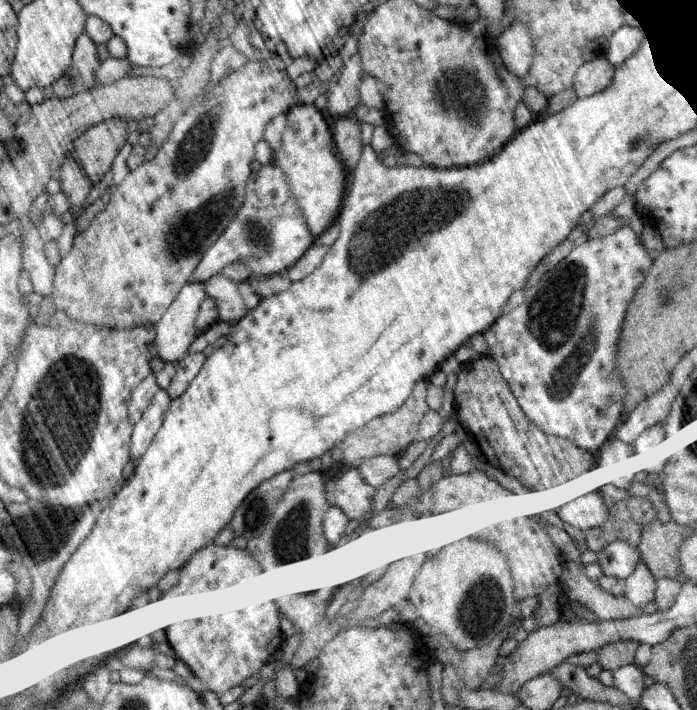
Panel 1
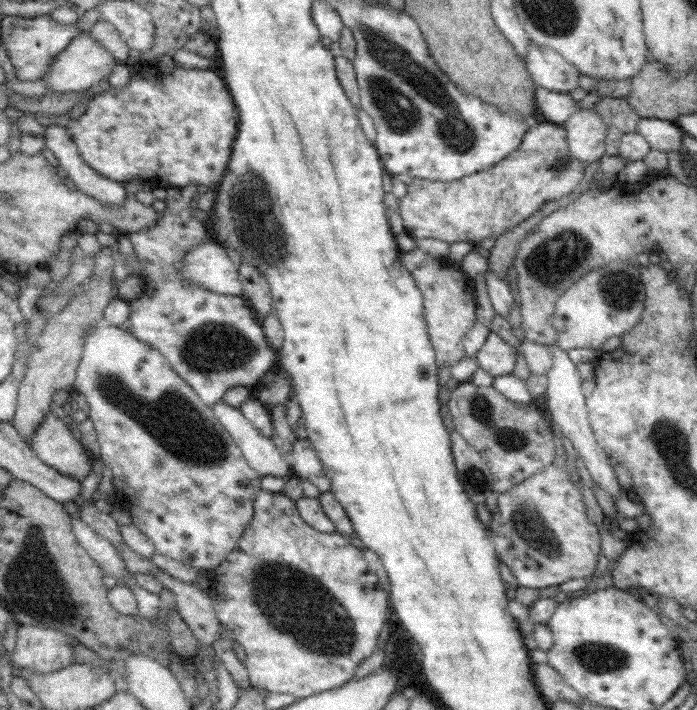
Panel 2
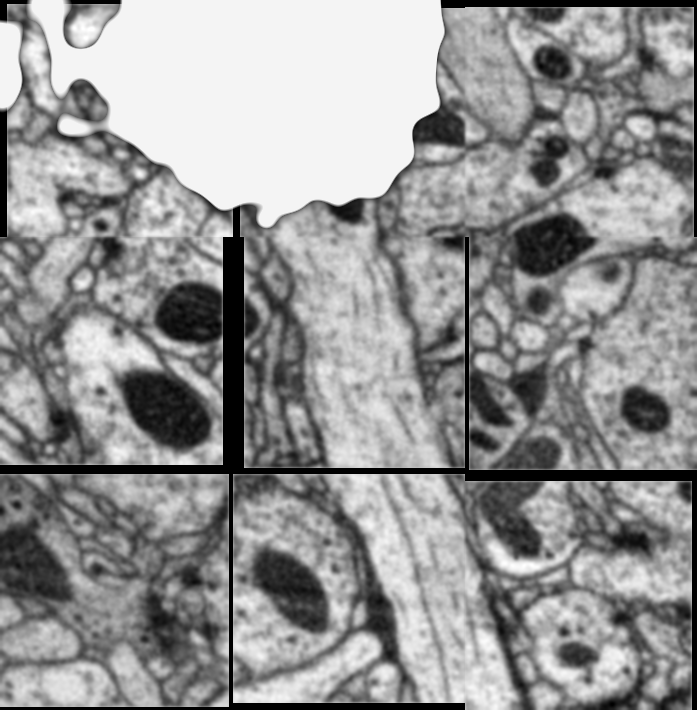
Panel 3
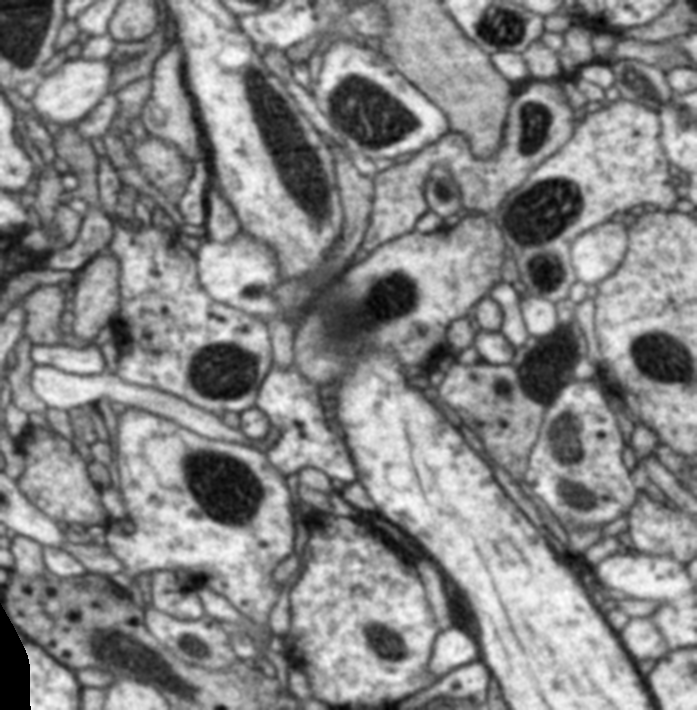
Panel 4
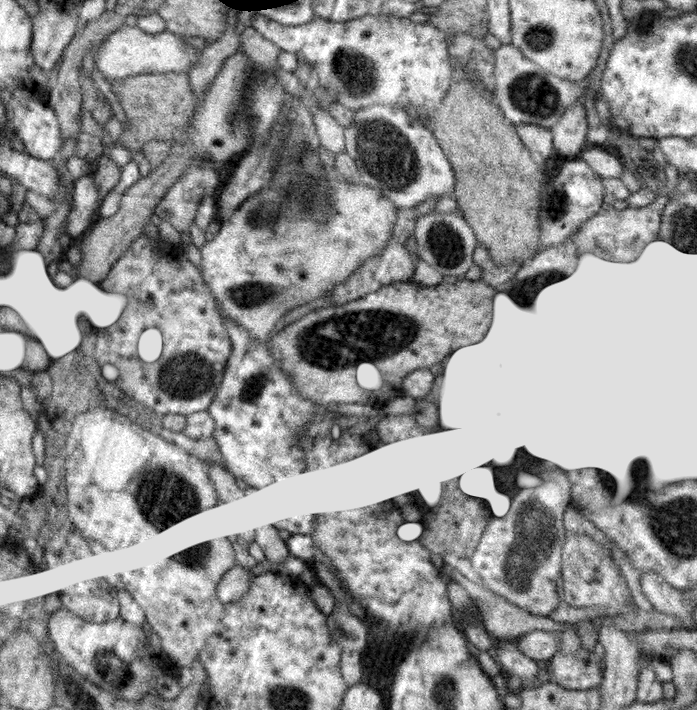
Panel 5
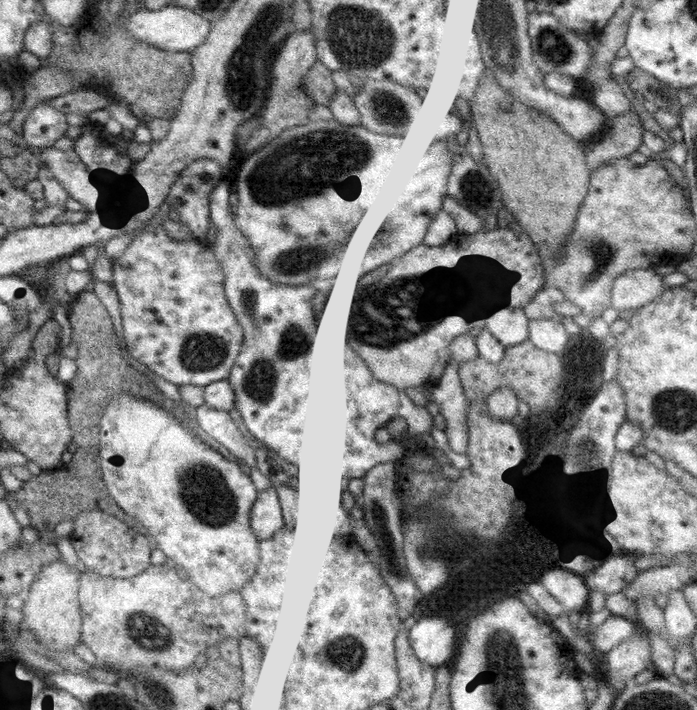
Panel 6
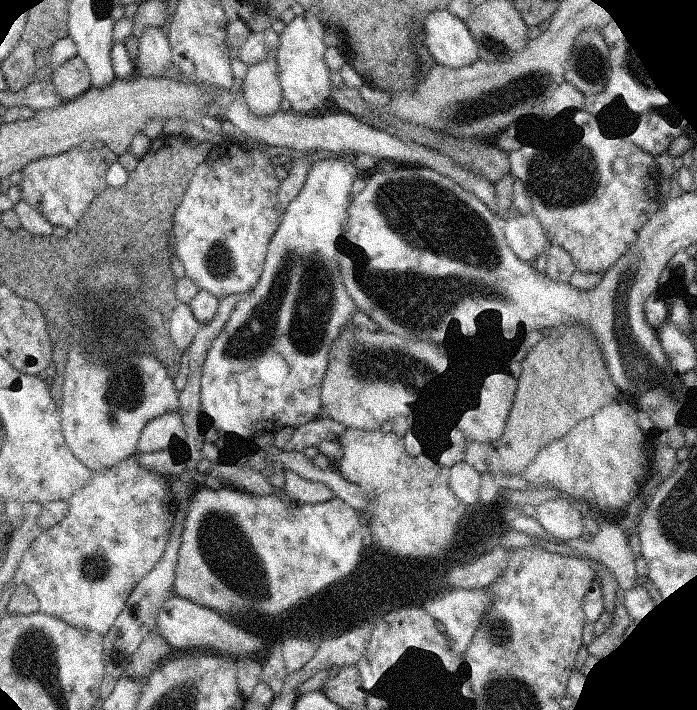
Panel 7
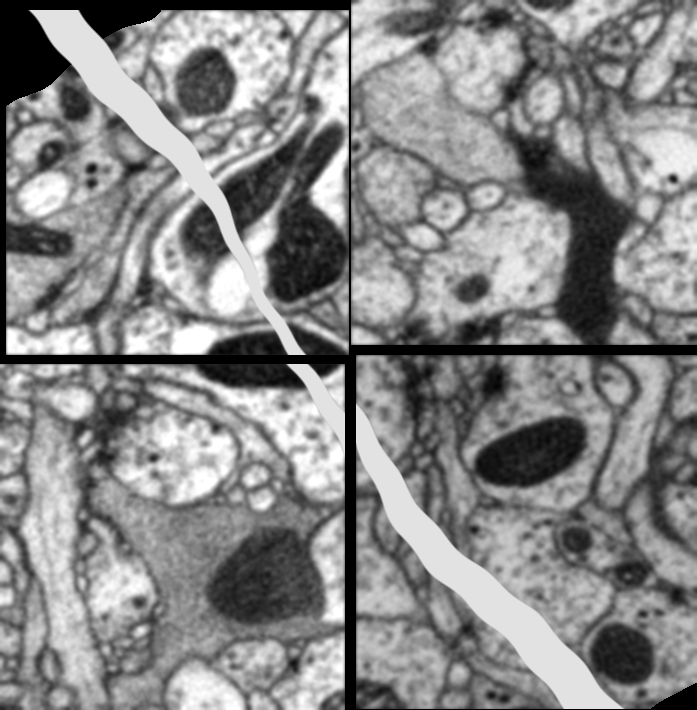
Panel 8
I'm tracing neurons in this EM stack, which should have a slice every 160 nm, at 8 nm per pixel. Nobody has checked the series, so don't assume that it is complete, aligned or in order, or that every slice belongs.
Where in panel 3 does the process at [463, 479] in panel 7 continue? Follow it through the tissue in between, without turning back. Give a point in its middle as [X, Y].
[530, 337]

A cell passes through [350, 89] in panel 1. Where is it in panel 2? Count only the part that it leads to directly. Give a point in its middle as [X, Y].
[108, 193]

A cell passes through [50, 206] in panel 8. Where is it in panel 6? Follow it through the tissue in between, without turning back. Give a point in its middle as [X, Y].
[171, 28]

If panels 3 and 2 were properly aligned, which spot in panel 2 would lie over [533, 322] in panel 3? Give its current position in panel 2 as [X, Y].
[545, 338]

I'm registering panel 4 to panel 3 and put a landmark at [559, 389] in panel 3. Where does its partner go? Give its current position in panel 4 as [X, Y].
[578, 364]

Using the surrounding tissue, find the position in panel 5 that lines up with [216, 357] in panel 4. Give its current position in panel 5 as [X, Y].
[185, 355]

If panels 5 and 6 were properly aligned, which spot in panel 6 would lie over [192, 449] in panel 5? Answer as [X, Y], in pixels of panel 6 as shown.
[215, 423]

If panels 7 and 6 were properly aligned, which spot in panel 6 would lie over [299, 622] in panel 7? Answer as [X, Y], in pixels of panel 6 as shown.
[534, 545]

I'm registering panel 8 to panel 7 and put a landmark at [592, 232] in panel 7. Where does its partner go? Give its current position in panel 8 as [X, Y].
[261, 66]

